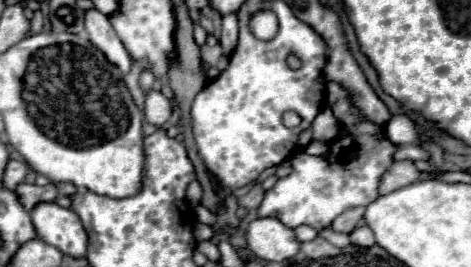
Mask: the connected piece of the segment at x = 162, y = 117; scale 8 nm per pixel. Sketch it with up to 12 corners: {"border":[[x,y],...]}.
{"border":[[150,90],[144,108],[146,120],[164,126],[172,116],[172,102]]}

